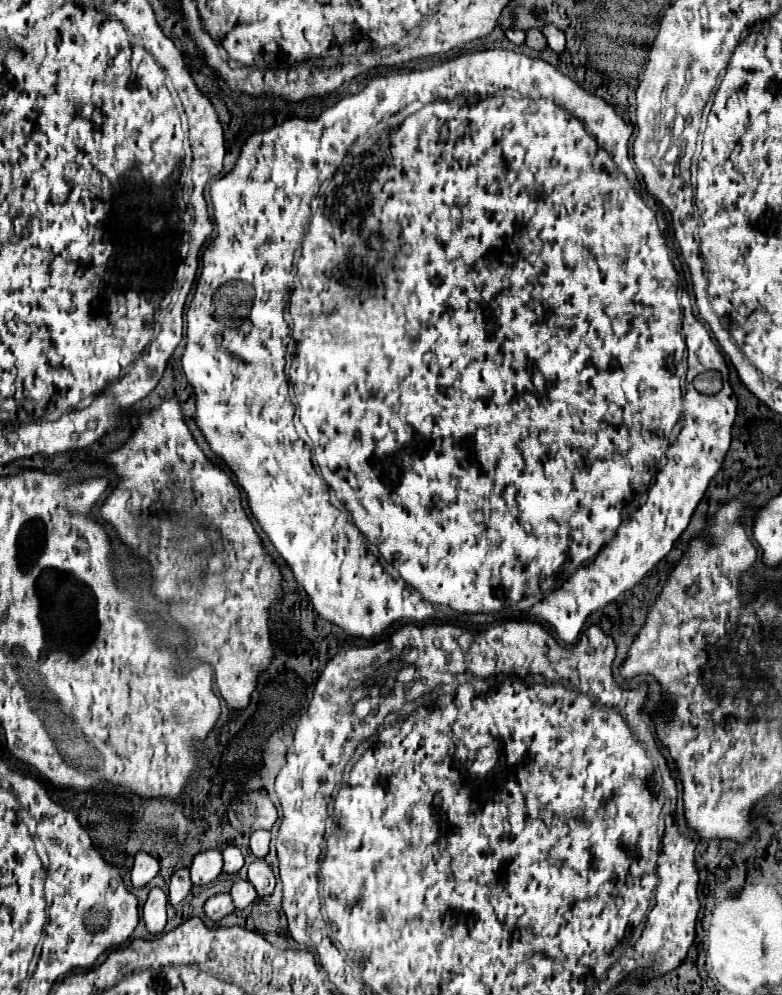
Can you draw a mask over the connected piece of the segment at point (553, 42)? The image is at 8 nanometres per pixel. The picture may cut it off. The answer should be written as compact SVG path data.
M544 25L544 27L542 27L542 33L544 33L546 43L548 43L548 47L550 47L552 51L556 51L556 53L562 53L562 51L564 51L566 41L564 41L564 33L562 33L558 27L554 27L554 25Z

